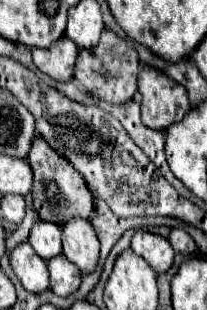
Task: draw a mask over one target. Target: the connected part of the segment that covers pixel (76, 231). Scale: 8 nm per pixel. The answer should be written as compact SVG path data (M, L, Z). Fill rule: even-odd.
M75 217L61 225L63 253L81 271L93 271L99 261L99 239L89 219Z

